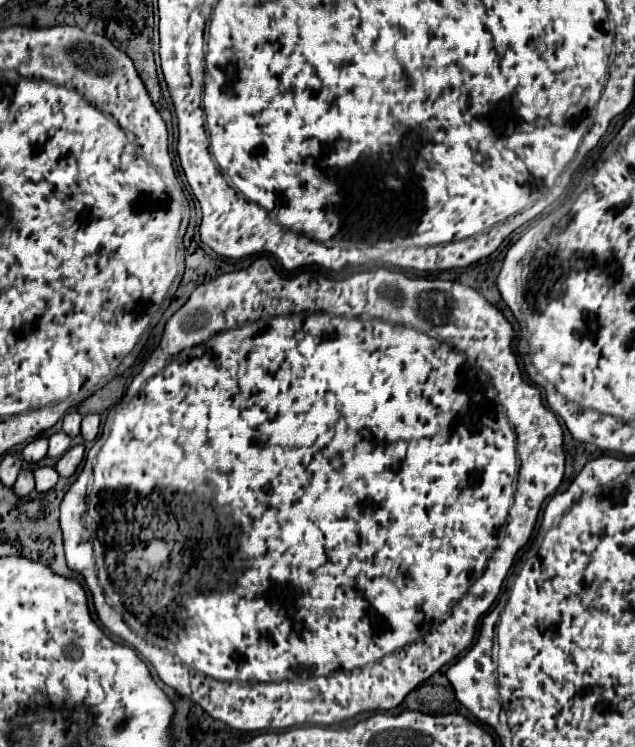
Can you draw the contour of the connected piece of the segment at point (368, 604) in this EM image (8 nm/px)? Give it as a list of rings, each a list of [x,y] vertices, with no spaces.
[[[257,258],[249,268],[239,270],[239,272],[231,272],[231,274],[223,274],[207,284],[201,284],[195,288],[195,292],[189,296],[189,300],[169,318],[169,322],[165,324],[165,332],[161,336],[159,346],[151,352],[151,356],[147,358],[143,370],[133,378],[131,386],[145,386],[139,390],[139,396],[135,396],[135,400],[129,400],[125,406],[121,406],[110,415],[104,423],[102,434],[97,442],[87,454],[84,466],[76,479],[65,494],[60,504],[59,524],[63,534],[64,553],[67,566],[75,572],[79,572],[85,578],[87,588],[93,594],[95,600],[95,608],[97,614],[101,618],[101,622],[105,624],[105,628],[109,628],[113,634],[117,634],[119,638],[123,638],[129,646],[133,646],[145,660],[149,660],[153,664],[153,668],[157,670],[157,676],[171,686],[173,690],[177,690],[181,696],[191,698],[193,702],[197,702],[209,716],[213,716],[215,720],[225,722],[231,728],[237,730],[285,730],[285,728],[293,728],[293,726],[301,726],[301,724],[339,724],[343,720],[349,720],[353,716],[357,716],[359,712],[373,712],[373,710],[391,710],[395,706],[399,706],[403,702],[403,698],[421,682],[425,682],[427,678],[431,678],[443,664],[451,662],[453,658],[457,658],[471,642],[477,630],[477,622],[481,620],[481,616],[491,608],[491,604],[495,602],[495,598],[501,592],[501,584],[514,563],[517,552],[529,542],[541,504],[545,502],[545,498],[553,496],[563,480],[565,474],[565,452],[563,452],[563,430],[557,422],[557,416],[551,414],[549,408],[543,406],[541,402],[541,392],[537,386],[529,384],[523,378],[523,372],[519,370],[517,364],[517,356],[513,350],[513,326],[507,322],[507,318],[495,308],[491,306],[477,290],[463,286],[459,282],[443,282],[443,280],[427,280],[427,278],[407,278],[413,272],[421,273],[421,270],[409,270],[409,268],[399,268],[393,264],[385,264],[385,262],[365,262],[365,264],[357,264],[357,266],[345,266],[343,270],[331,270],[325,266],[317,266],[317,264],[307,264],[301,268],[293,268],[287,270],[294,272],[295,276],[291,278],[281,278],[271,262],[267,258]]]

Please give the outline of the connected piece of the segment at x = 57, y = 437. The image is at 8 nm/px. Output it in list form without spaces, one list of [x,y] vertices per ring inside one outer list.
[[[59,430],[59,432],[55,432],[51,438],[49,438],[49,456],[51,458],[59,458],[59,456],[63,456],[67,450],[71,448],[71,438],[63,432],[63,430]]]

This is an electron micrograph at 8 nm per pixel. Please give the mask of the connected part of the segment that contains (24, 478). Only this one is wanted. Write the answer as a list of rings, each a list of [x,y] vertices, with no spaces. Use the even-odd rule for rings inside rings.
[[[23,470],[23,472],[19,474],[19,478],[15,480],[13,488],[15,488],[15,494],[17,494],[17,496],[27,496],[29,492],[33,492],[33,490],[35,490],[33,472],[29,472],[29,470]]]

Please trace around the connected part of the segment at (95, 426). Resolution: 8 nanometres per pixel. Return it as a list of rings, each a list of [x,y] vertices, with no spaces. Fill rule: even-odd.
[[[87,414],[87,416],[83,416],[81,436],[85,438],[85,442],[95,440],[95,436],[97,436],[97,432],[99,432],[99,422],[101,422],[99,414]]]

